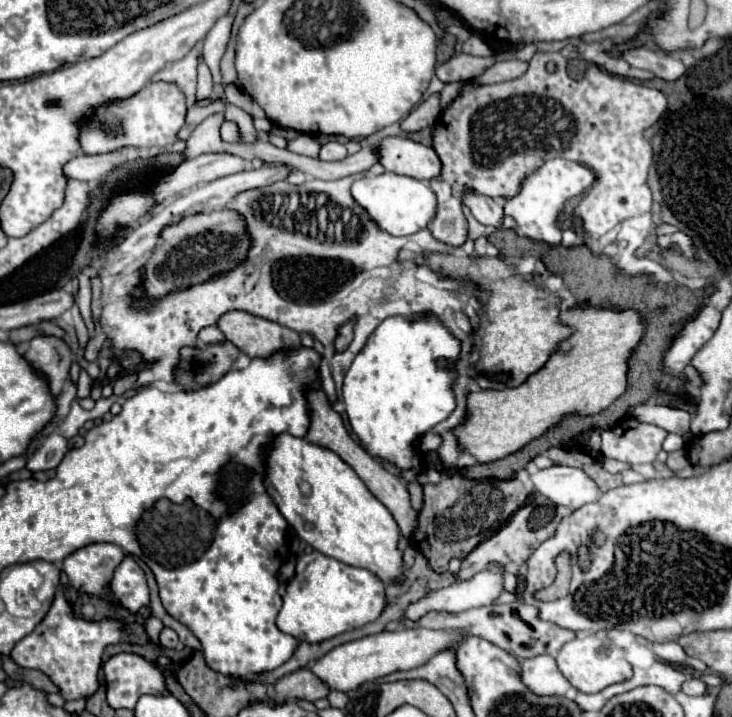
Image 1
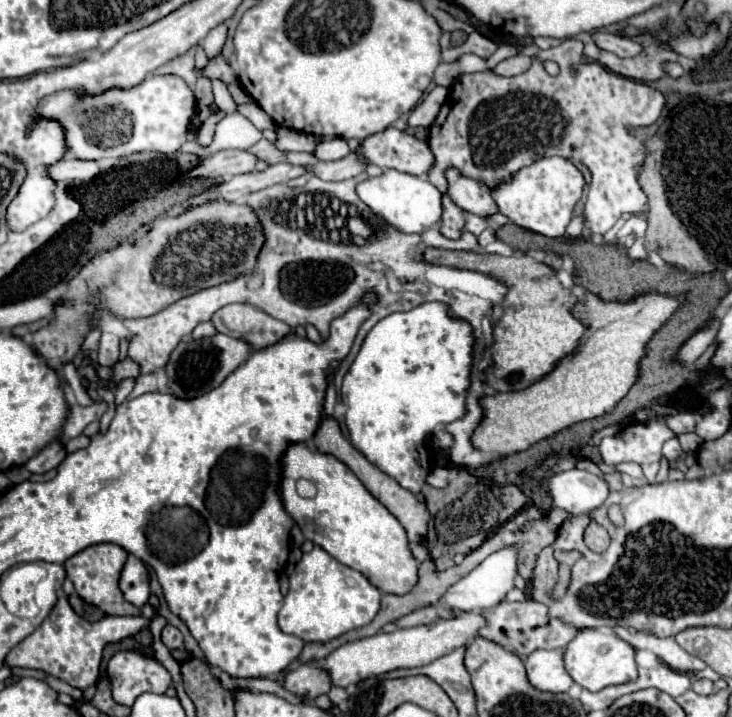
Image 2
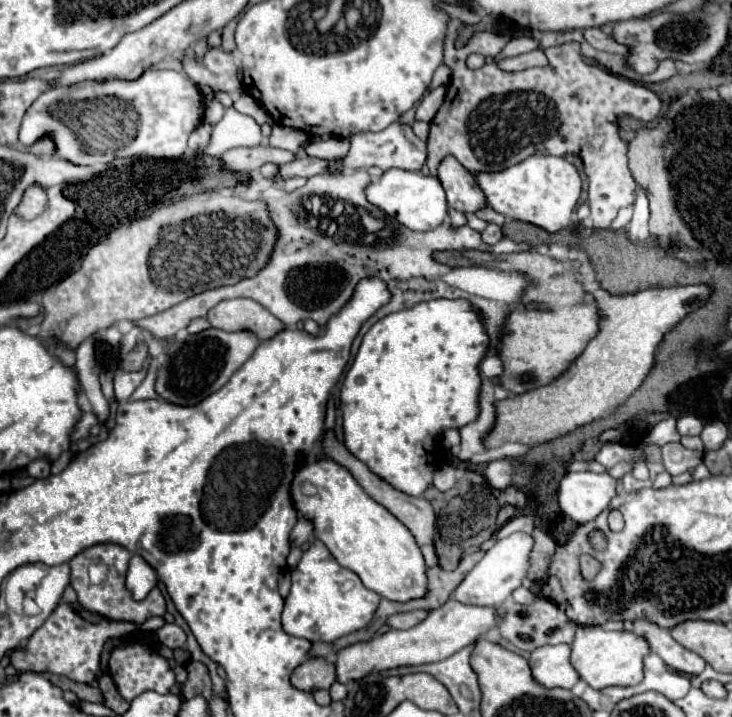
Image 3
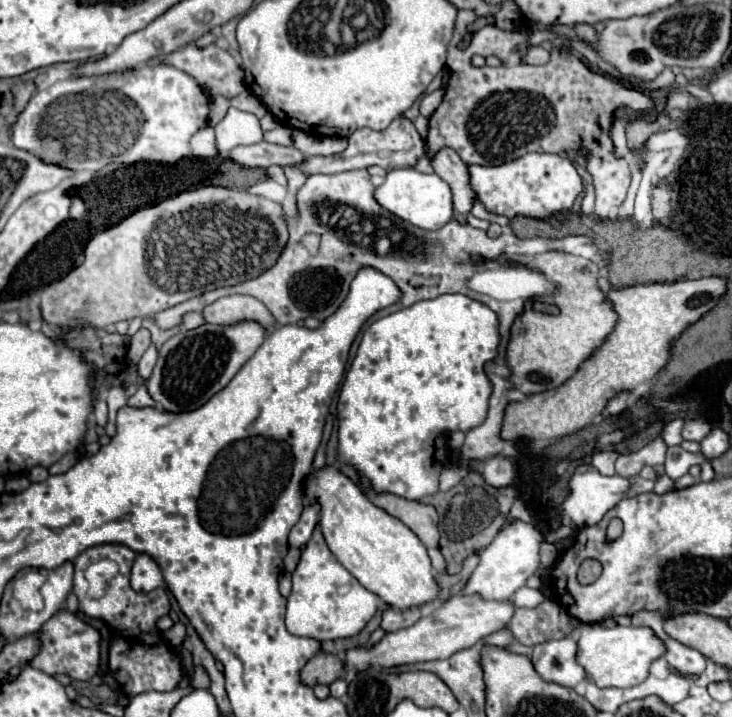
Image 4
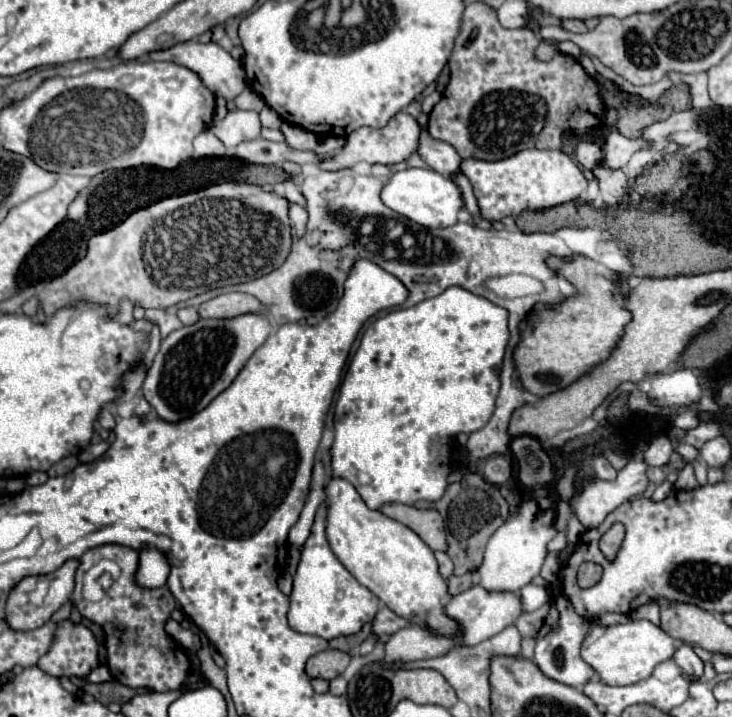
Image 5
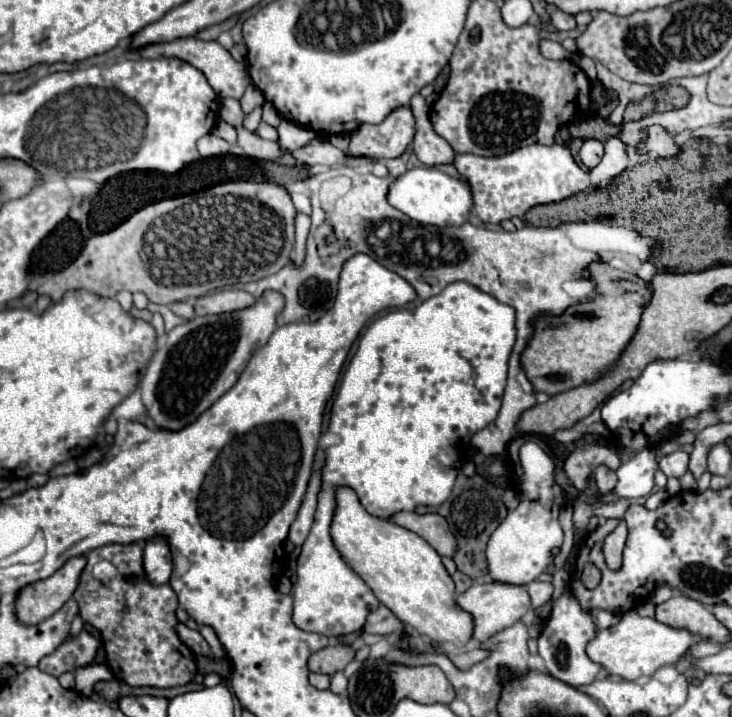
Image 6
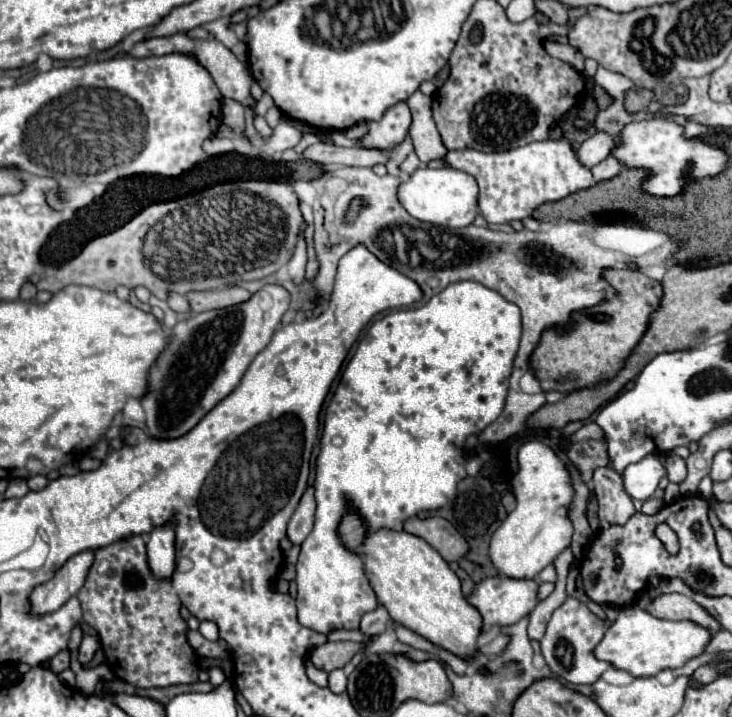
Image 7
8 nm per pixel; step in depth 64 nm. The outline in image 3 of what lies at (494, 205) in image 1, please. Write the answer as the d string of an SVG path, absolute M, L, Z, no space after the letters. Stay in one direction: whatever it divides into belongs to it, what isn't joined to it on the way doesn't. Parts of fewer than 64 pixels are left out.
M446 156L438 164L438 178L444 184L450 208L466 214L486 206L484 194L476 188L476 180L472 180L472 174L454 156Z

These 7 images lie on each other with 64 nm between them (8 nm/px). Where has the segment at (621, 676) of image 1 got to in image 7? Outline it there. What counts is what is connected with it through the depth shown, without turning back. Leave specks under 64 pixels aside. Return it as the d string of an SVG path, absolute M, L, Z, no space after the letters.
M630 604L620 608L620 616L606 630L602 642L594 648L594 656L598 660L606 660L616 668L628 670L634 676L656 676L660 670L674 670L684 666L688 660L700 656L708 642L712 640L712 630L690 622L690 620L662 620L656 618L638 604Z

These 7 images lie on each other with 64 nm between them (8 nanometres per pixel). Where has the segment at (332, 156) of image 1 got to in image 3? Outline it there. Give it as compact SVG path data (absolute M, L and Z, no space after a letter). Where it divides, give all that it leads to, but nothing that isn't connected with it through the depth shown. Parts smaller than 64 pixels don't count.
M328 138L328 140L308 140L302 150L308 156L324 158L324 160L338 160L340 156L346 156L348 152L348 140L346 138Z

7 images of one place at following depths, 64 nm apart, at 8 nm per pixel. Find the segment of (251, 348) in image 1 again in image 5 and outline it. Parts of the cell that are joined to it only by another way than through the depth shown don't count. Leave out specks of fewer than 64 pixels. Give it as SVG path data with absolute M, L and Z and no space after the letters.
M228 292L220 294L208 302L202 302L198 306L200 318L228 318L228 316L240 316L244 312L260 312L262 304L244 292Z

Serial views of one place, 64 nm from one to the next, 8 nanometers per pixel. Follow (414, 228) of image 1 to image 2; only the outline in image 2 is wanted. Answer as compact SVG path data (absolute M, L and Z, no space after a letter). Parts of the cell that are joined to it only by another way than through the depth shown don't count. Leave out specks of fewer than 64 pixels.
M386 170L376 178L368 178L358 184L358 196L376 212L378 216L384 216L388 224L394 228L400 228L400 232L424 232L440 222L442 218L442 194L440 190L430 184L422 176L404 174L398 170Z

